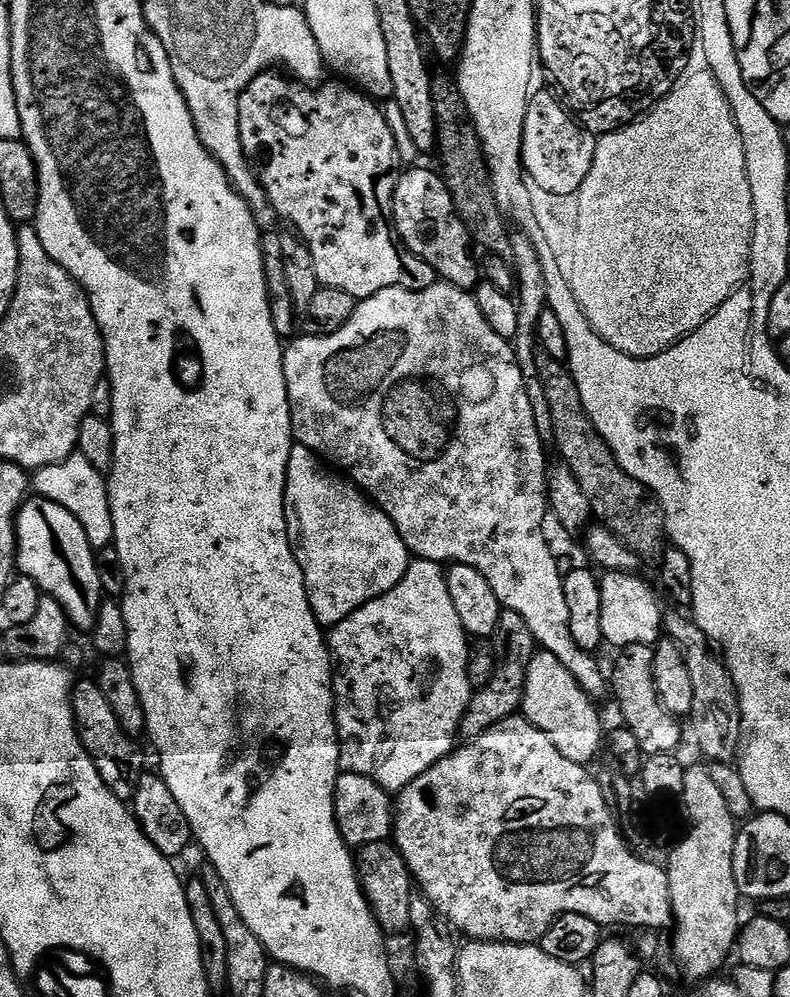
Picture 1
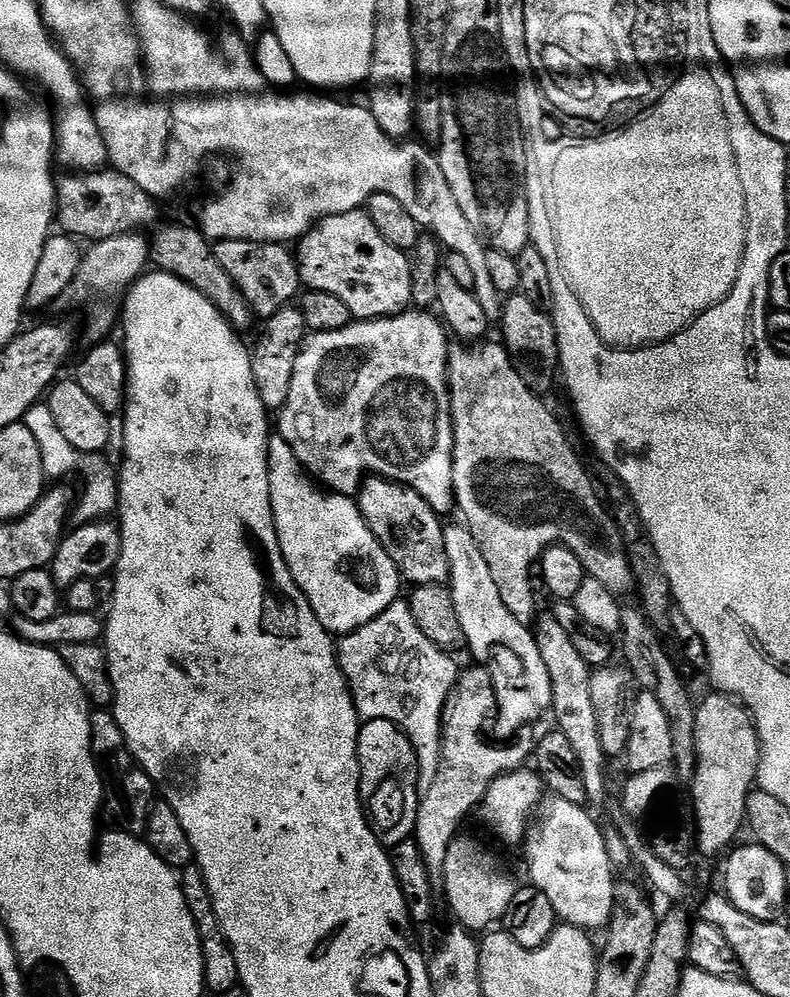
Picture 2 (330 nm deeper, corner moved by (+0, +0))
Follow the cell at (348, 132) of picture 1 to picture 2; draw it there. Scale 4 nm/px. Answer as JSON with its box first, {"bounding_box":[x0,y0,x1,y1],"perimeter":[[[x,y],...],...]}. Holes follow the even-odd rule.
{"bounding_box":[294,210,412,321],"perimeter":[[[357,210],[347,212],[346,214],[327,216],[326,219],[312,225],[308,232],[300,237],[298,247],[300,247],[300,249],[295,249],[294,255],[296,265],[300,268],[301,285],[308,290],[322,290],[326,294],[334,294],[338,298],[342,298],[342,302],[346,302],[346,306],[350,306],[350,314],[357,321],[380,320],[383,316],[398,316],[412,304],[410,262],[408,261],[408,257],[401,249],[390,246],[390,242],[386,242],[386,238],[382,238],[382,234],[378,234],[378,226],[374,226],[374,222],[370,222],[367,211]]]}

